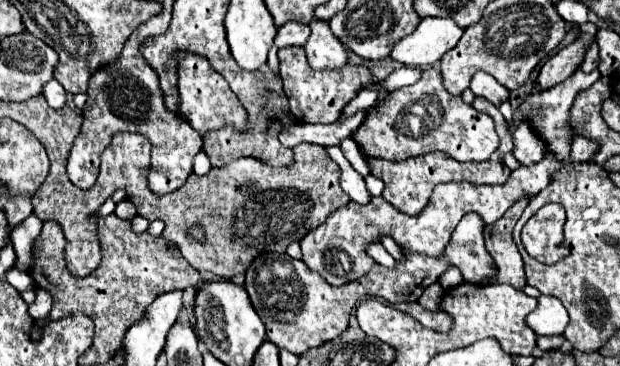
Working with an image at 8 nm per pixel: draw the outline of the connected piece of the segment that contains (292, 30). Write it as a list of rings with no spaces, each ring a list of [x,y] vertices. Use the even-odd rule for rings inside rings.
[[[286,22],[286,26],[278,26],[274,44],[278,48],[286,48],[286,46],[304,46],[306,38],[310,36],[310,28],[306,24],[300,22]]]

